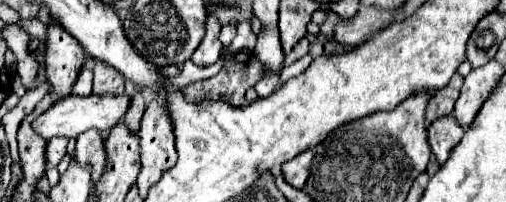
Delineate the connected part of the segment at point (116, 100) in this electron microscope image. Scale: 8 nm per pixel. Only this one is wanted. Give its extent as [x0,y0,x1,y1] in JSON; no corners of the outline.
[33,94,131,140]

